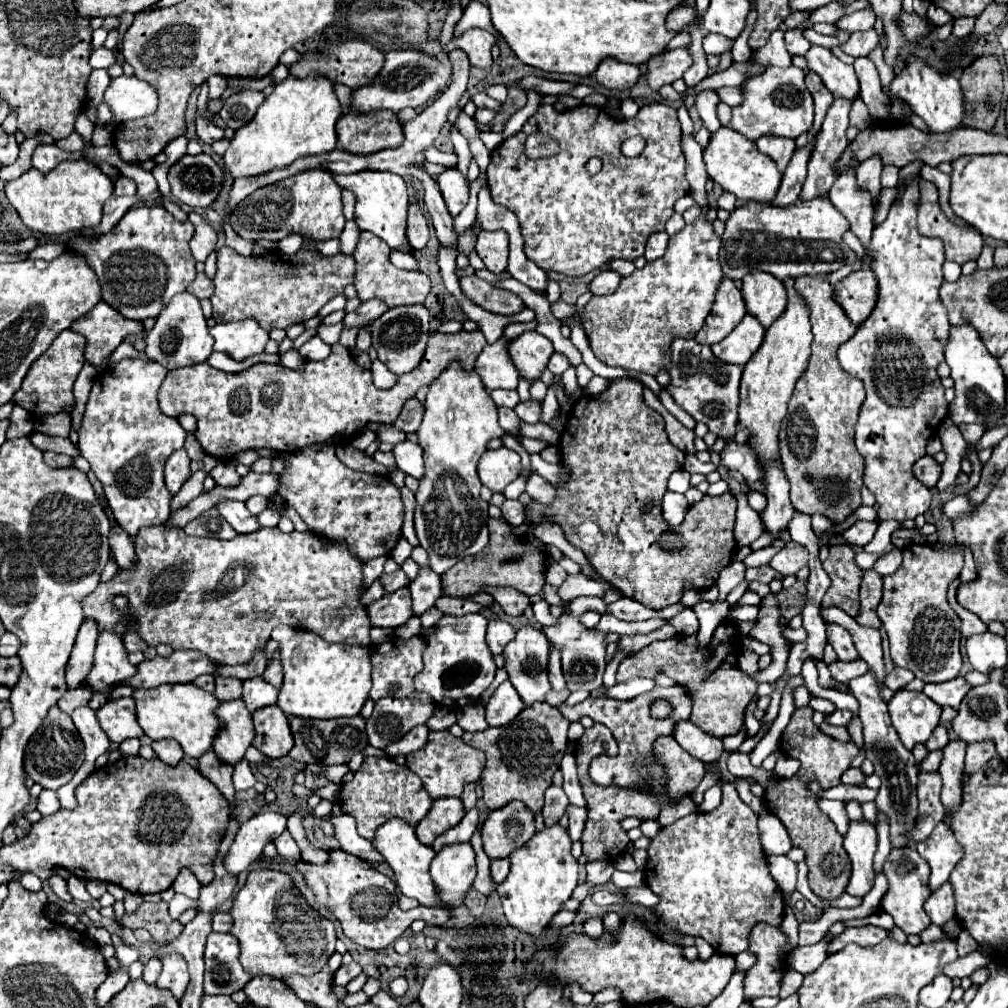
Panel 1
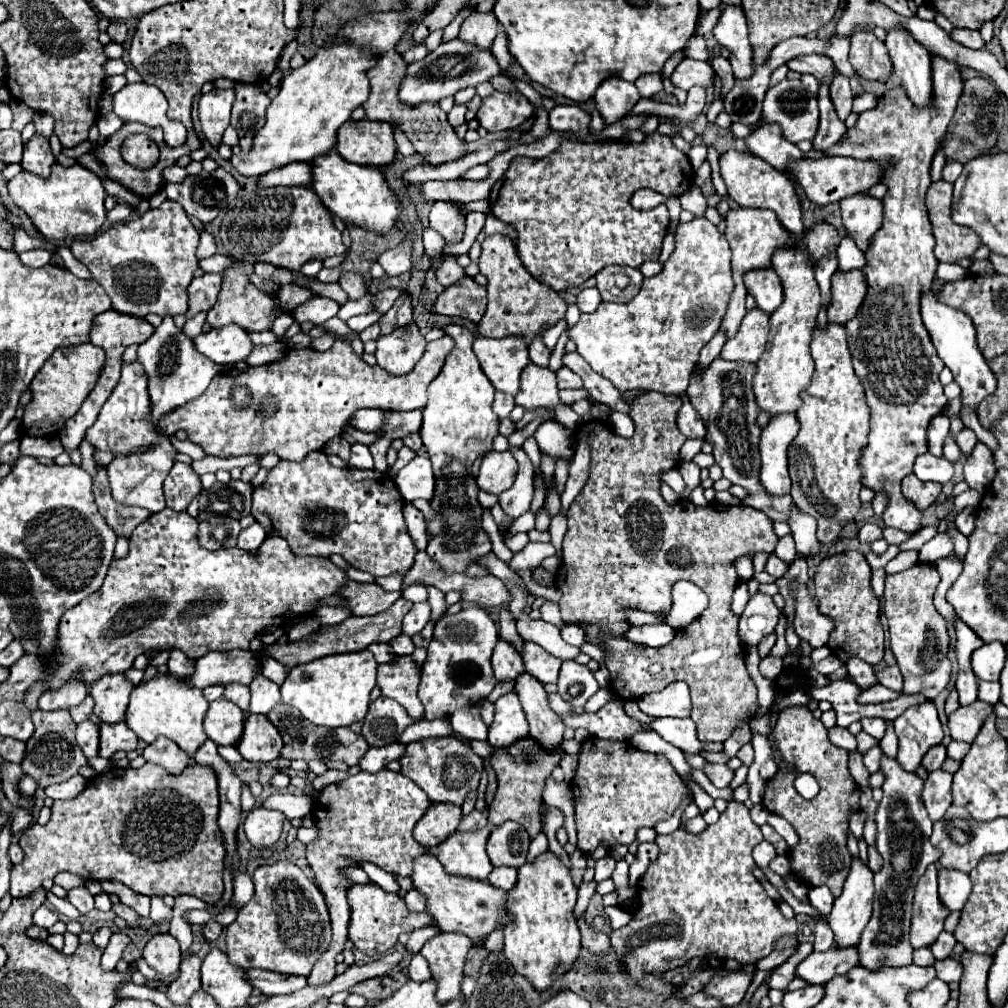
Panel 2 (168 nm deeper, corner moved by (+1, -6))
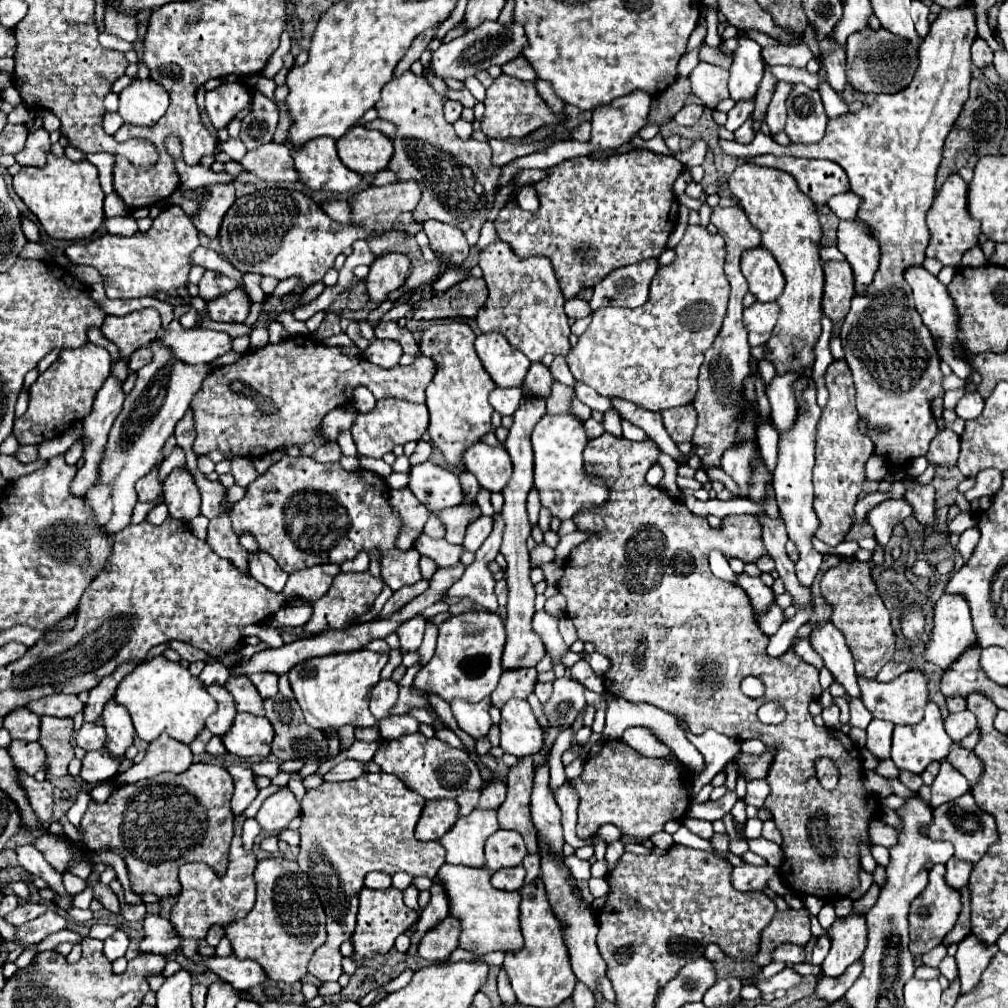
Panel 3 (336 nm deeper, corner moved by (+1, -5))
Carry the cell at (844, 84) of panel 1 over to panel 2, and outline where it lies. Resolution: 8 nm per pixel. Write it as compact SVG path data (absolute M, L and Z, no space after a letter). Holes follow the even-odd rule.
M810 53L810 55L798 55L798 57L790 59L786 65L788 65L790 71L812 73L818 81L826 79L826 83L830 83L830 79L834 79L834 73L836 73L836 67L834 67L830 57L814 55L814 53Z

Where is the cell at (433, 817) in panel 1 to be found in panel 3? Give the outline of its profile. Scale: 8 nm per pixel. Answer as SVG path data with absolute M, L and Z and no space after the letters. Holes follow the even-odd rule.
M430 800L416 824L418 840L440 840L458 820L456 800Z

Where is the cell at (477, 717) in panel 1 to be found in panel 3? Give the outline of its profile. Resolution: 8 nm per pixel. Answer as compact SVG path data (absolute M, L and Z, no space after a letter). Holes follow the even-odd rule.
M490 698L486 700L480 700L476 704L472 702L466 702L466 700L454 700L450 702L450 708L454 712L454 718L458 722L458 726L468 732L474 740L478 738L484 738L490 730L490 714L488 714L488 708L490 708Z

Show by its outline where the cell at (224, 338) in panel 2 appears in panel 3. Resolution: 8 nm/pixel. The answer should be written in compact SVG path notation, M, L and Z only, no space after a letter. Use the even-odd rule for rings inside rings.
M172 320L170 326L162 330L160 338L168 348L172 348L174 356L186 364L210 364L232 350L230 334L202 328L186 330L178 320Z

